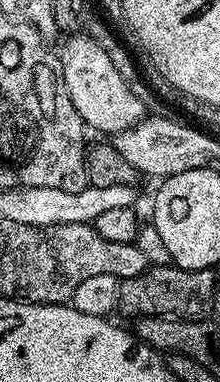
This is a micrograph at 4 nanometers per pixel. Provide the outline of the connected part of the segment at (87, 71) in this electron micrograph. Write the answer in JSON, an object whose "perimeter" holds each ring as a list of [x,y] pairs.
{"perimeter":[[[74,34],[67,40],[70,41],[67,42],[66,49],[60,52],[64,86],[68,86],[68,98],[72,98],[72,106],[76,106],[76,110],[86,124],[87,129],[94,131],[95,128],[98,132],[117,134],[126,132],[129,128],[133,128],[134,125],[141,122],[147,115],[147,105],[142,104],[140,98],[136,98],[136,94],[132,94],[132,90],[128,90],[128,85],[124,82],[124,78],[120,78],[119,72],[116,71],[116,66],[112,66],[108,53],[100,47],[100,44],[93,40],[91,36],[85,34]]]}

